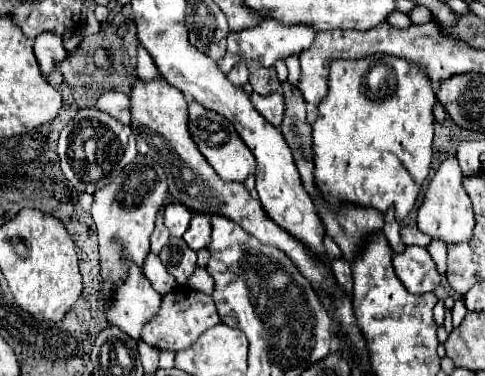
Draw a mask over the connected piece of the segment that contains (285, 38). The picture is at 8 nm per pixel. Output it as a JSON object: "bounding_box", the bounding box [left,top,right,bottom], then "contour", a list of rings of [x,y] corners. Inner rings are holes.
{"bounding_box":[219,20,317,74],"contour":[[[271,20],[263,22],[261,26],[241,30],[241,32],[229,32],[227,54],[225,54],[225,58],[219,60],[219,68],[227,74],[241,60],[255,60],[255,62],[261,62],[261,66],[273,68],[277,60],[285,60],[289,56],[295,56],[295,54],[307,50],[313,44],[315,34],[317,34],[317,30],[313,30],[309,26],[281,26],[279,22],[271,22]]]}

